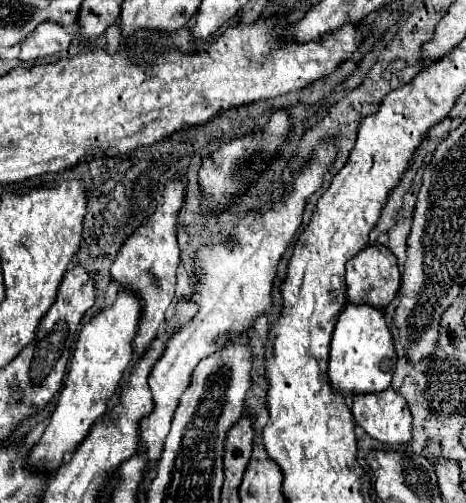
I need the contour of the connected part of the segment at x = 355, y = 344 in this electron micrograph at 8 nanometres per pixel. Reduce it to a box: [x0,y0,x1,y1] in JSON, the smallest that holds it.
[329,303,397,397]

